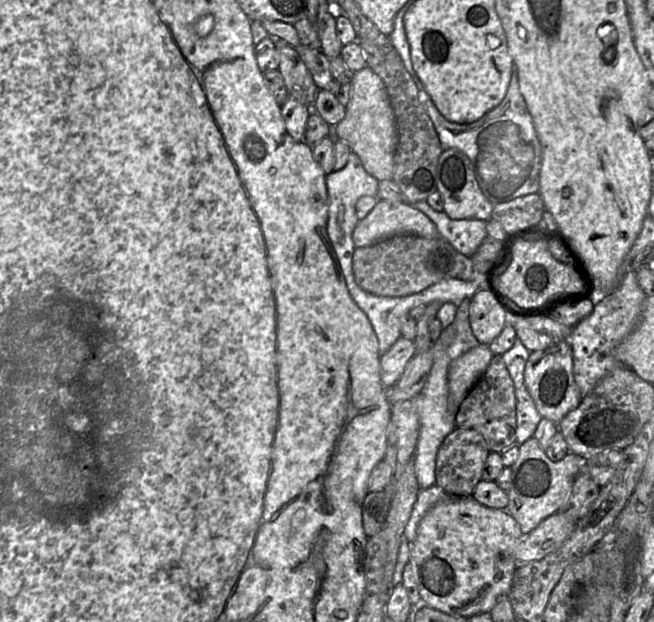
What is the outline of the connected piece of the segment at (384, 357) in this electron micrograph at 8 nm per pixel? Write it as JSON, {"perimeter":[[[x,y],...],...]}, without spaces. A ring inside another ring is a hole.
{"perimeter":[[[401,336],[388,351],[381,354],[380,378],[389,393],[416,352],[415,342]]]}

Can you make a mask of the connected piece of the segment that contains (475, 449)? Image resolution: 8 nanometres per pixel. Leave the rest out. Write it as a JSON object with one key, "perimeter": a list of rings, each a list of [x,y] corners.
{"perimeter":[[[455,427],[439,447],[435,465],[435,485],[450,496],[472,496],[478,482],[482,480],[482,469],[489,450],[481,433],[472,429]]]}

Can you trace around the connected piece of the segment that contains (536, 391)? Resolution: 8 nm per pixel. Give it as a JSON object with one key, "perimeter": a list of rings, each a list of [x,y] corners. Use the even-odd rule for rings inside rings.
{"perimeter":[[[568,340],[558,341],[545,350],[531,352],[524,370],[524,381],[541,417],[556,424],[577,408],[582,400],[573,375],[573,353]]]}

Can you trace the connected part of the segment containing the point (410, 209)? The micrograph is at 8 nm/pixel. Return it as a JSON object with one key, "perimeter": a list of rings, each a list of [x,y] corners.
{"perimeter":[[[378,199],[370,213],[358,221],[353,231],[353,243],[355,248],[365,247],[402,234],[442,238],[436,225],[412,204]]]}

